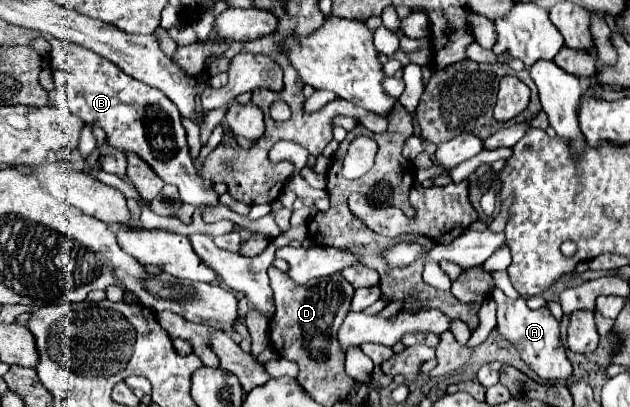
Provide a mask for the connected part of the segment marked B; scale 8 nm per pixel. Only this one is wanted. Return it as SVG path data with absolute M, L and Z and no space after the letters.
M49 38L49 44L49 66L57 92L67 94L69 108L83 122L103 128L111 148L133 152L143 158L163 182L179 188L183 202L193 204L199 210L219 204L219 194L215 192L213 182L203 180L193 166L187 146L187 132L181 124L177 106L161 90L123 74L123 70L119 70L113 62L75 42Z

